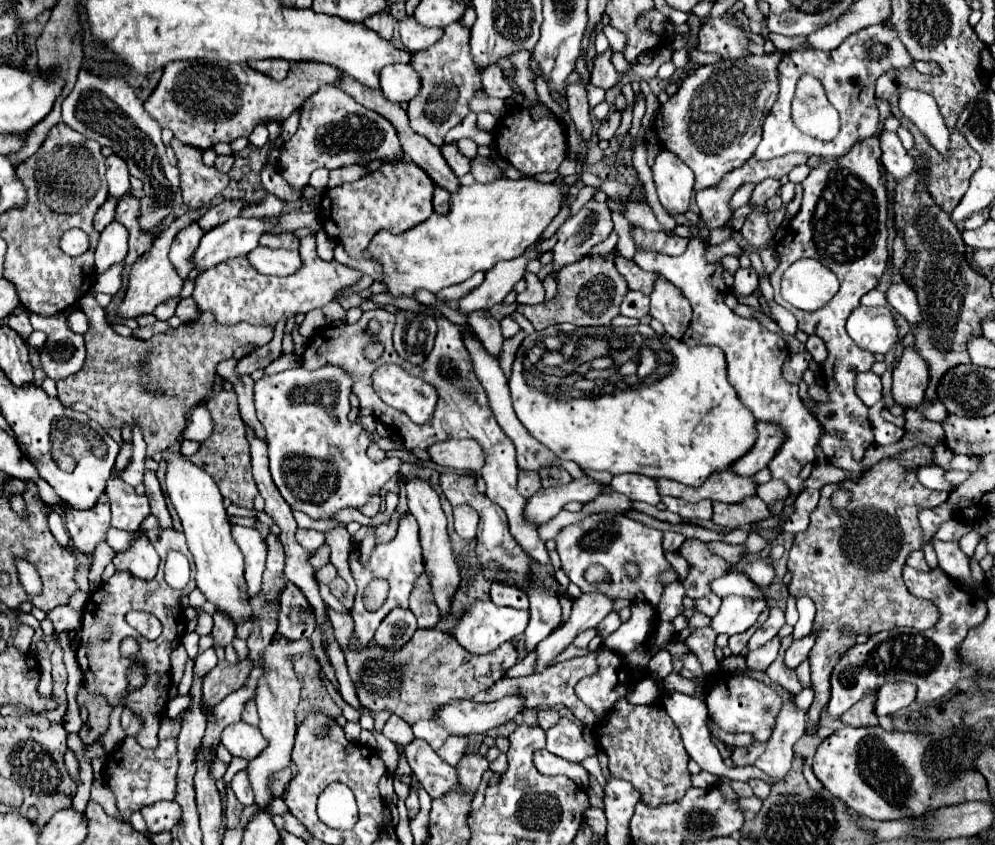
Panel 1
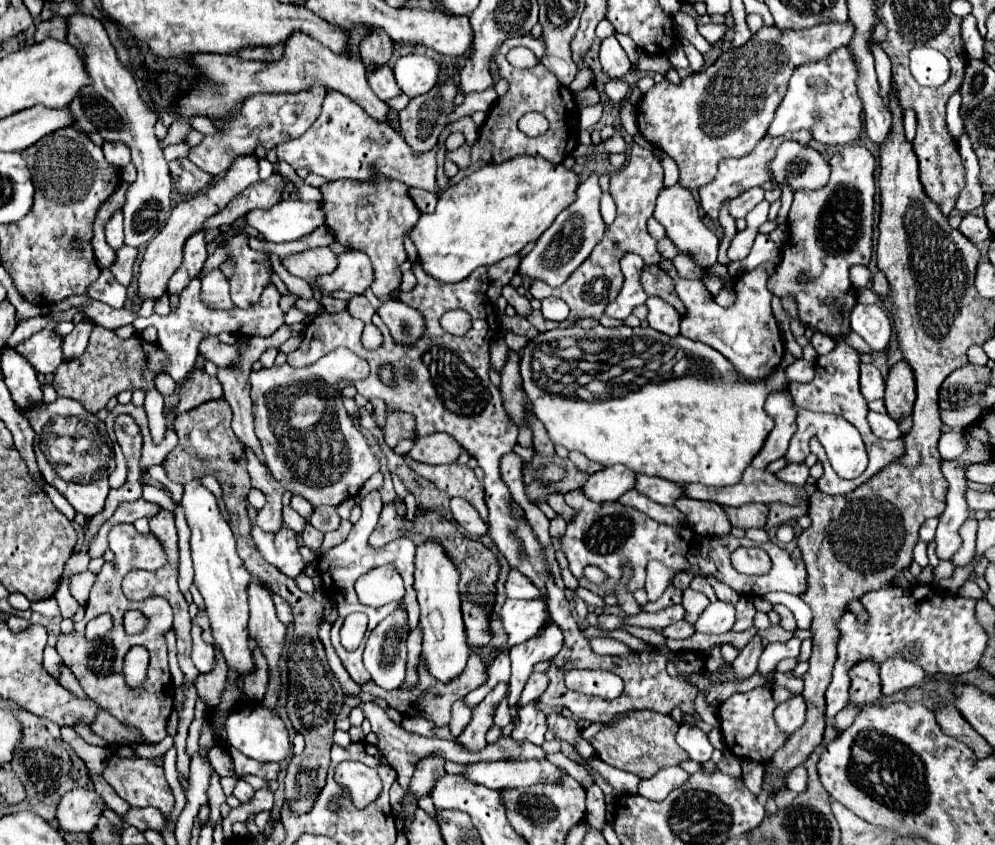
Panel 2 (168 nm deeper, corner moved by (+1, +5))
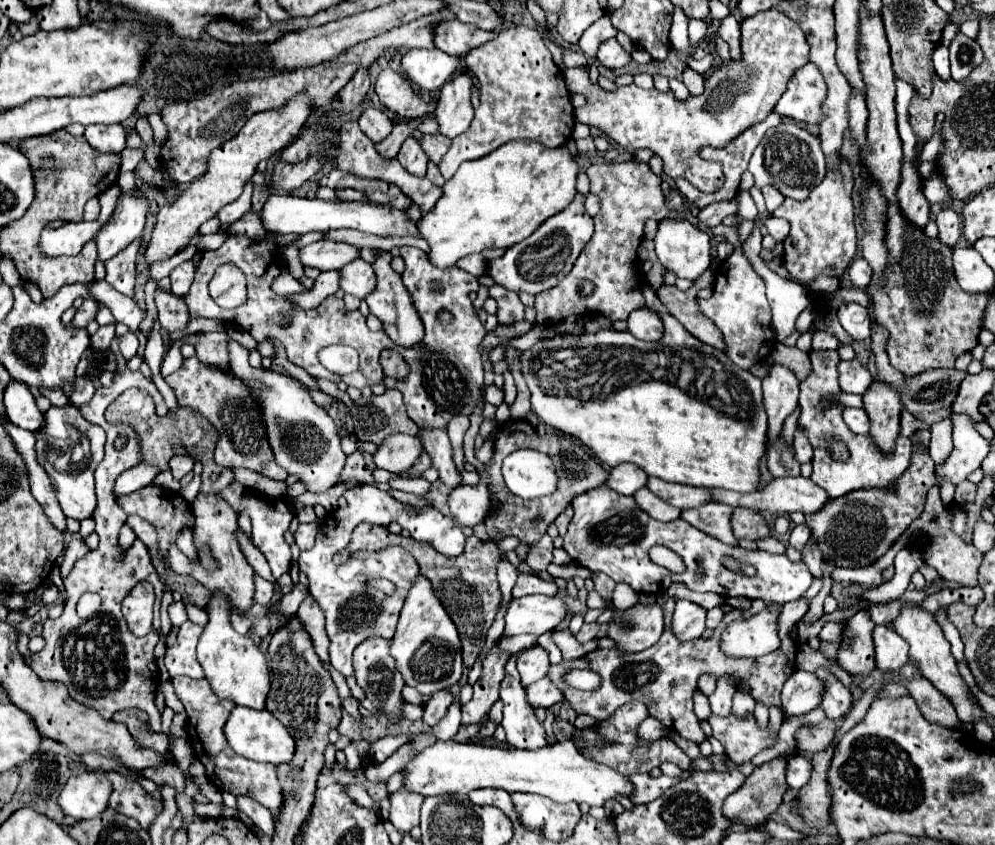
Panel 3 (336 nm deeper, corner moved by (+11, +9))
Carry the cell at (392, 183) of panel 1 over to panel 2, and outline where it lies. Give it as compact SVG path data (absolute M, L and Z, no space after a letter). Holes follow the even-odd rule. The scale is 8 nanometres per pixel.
M379 175L371 181L327 181L321 187L325 225L335 233L337 243L345 245L351 251L361 251L371 259L375 271L375 281L371 289L379 299L389 299L391 291L399 289L399 267L407 259L407 253L403 249L403 237L415 227L417 219L421 217L417 205L409 197L409 189L409 185L389 179L385 175Z

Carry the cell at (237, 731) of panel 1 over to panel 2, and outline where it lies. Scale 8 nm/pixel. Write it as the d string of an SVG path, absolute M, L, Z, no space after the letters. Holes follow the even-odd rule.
M245 705L231 711L225 721L227 743L255 761L283 761L289 753L289 733L285 723L275 711L267 711L261 705Z

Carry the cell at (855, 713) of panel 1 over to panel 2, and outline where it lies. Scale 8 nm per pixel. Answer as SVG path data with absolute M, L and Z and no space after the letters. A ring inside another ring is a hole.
M869 659L857 663L851 669L851 691L849 691L849 705L875 705L881 699L881 679L879 679L879 665L871 663Z

